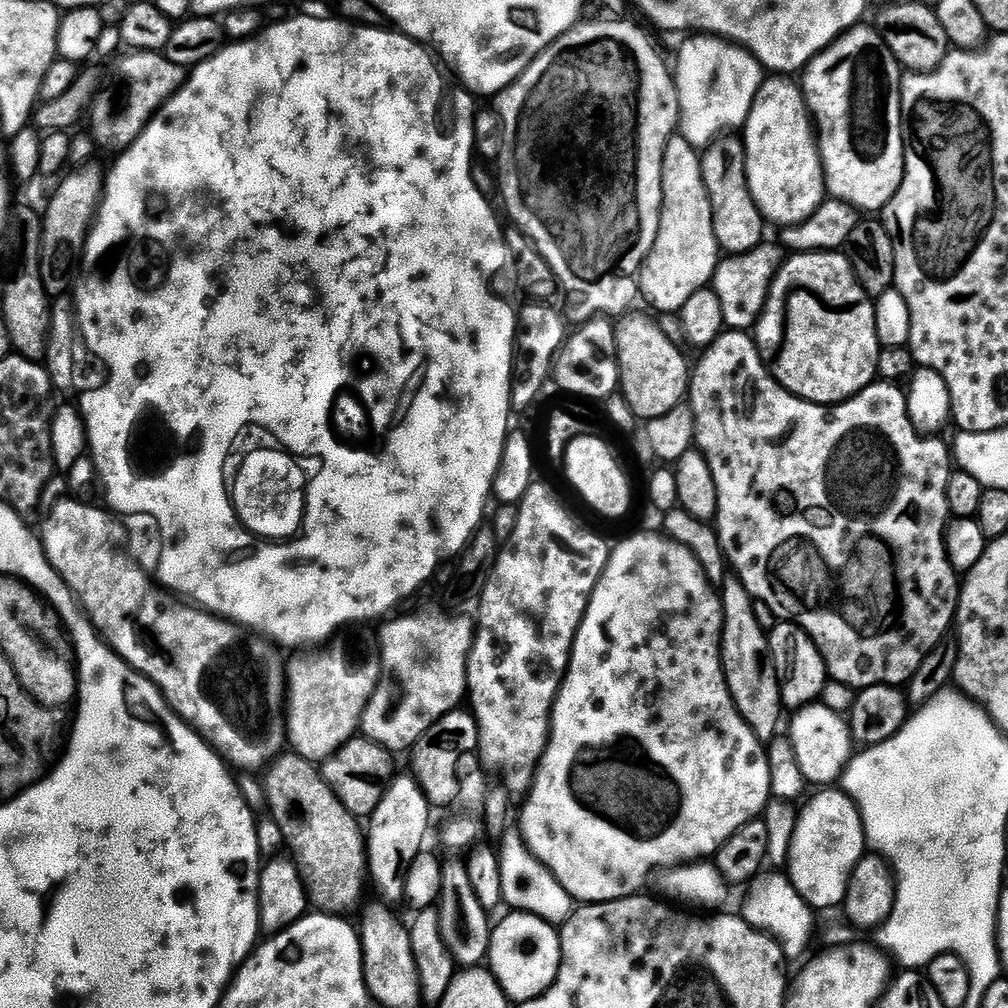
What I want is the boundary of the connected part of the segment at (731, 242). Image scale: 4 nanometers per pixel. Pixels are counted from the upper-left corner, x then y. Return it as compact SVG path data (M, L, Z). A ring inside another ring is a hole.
M720 140L708 144L700 160L708 160L708 164L700 164L698 172L702 176L704 188L708 194L712 210L712 232L715 240L728 250L731 255L751 253L762 238L763 213L752 200L748 187L743 179L733 180L728 174L730 164L726 162L726 150ZM725 172L726 176L720 176Z

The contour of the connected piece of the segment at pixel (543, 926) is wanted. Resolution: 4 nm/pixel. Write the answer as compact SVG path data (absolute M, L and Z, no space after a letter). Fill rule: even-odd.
M512 910L507 914L509 916L502 917L497 924L495 922L494 927L491 929L486 964L492 975L500 983L500 988L509 1001L532 1000L534 997L540 996L544 989L556 979L560 964L560 934L555 927L551 928L551 923L548 920L531 916L529 912Z

